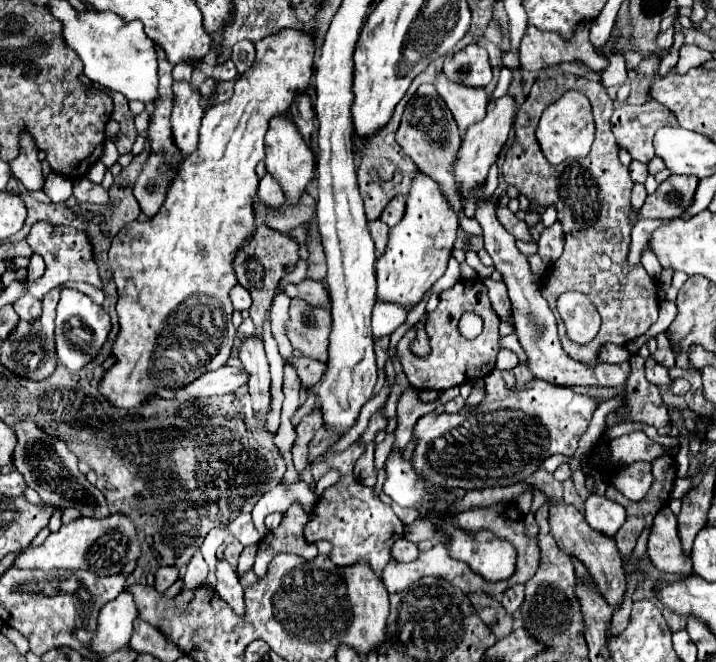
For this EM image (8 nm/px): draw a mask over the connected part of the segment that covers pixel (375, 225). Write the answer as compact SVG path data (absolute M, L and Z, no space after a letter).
M374 220L374 222L368 222L368 228L370 228L372 240L376 244L376 250L384 252L386 250L386 242L388 242L388 226L384 222L380 222L380 220Z

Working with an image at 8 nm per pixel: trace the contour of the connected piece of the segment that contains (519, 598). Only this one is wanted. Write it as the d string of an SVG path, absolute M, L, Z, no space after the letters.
M518 584L518 586L512 586L504 592L502 596L502 606L508 610L508 612L514 612L516 608L520 608L520 604L524 602L524 586Z

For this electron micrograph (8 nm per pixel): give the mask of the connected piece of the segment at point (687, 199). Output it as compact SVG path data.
M672 174L664 180L658 190L646 198L642 206L642 218L682 218L684 210L692 204L698 186L696 176L676 176Z

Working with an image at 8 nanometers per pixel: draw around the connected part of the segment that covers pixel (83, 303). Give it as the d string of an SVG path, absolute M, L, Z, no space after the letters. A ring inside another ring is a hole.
M66 288L62 292L56 314L56 354L60 364L64 364L70 372L78 372L98 354L102 344L106 342L108 332L110 332L110 316L102 306L94 304L80 290Z

